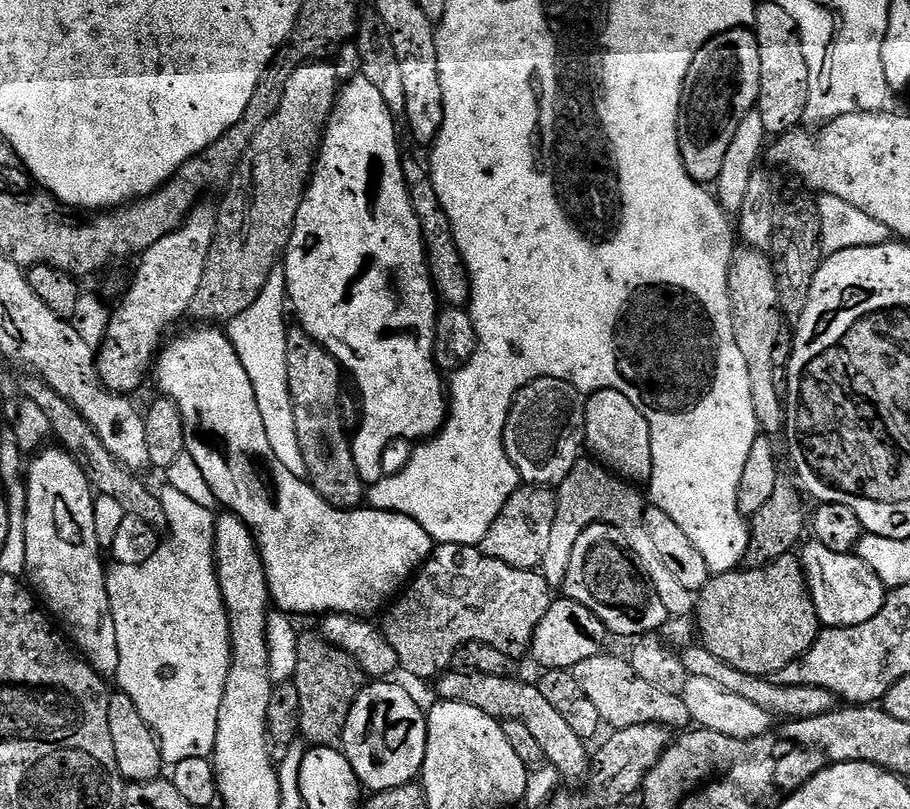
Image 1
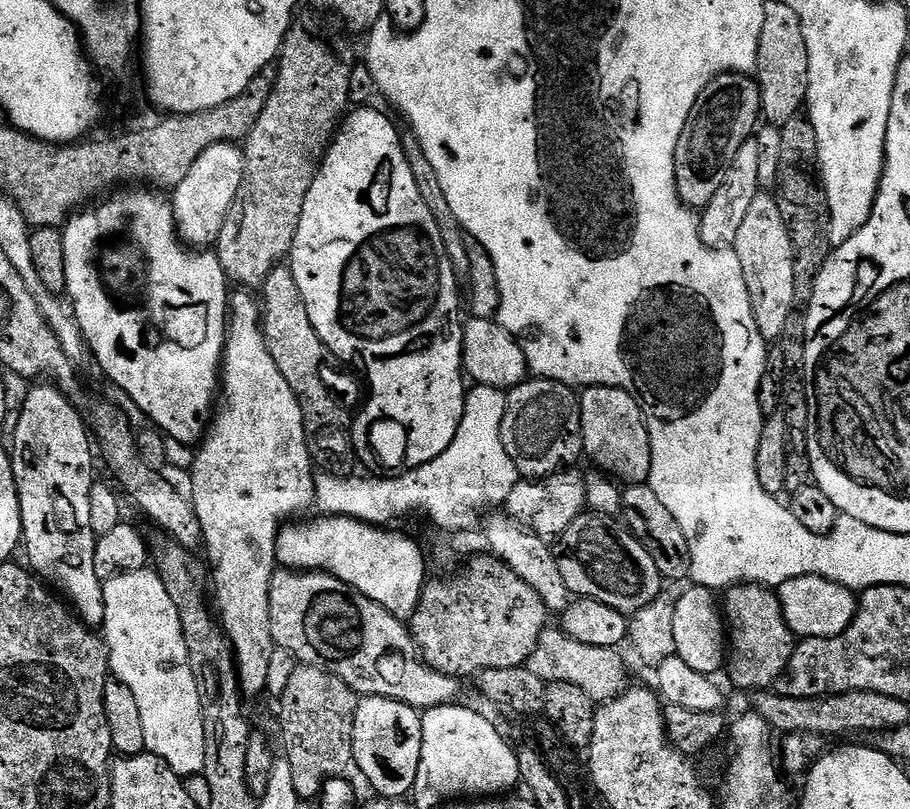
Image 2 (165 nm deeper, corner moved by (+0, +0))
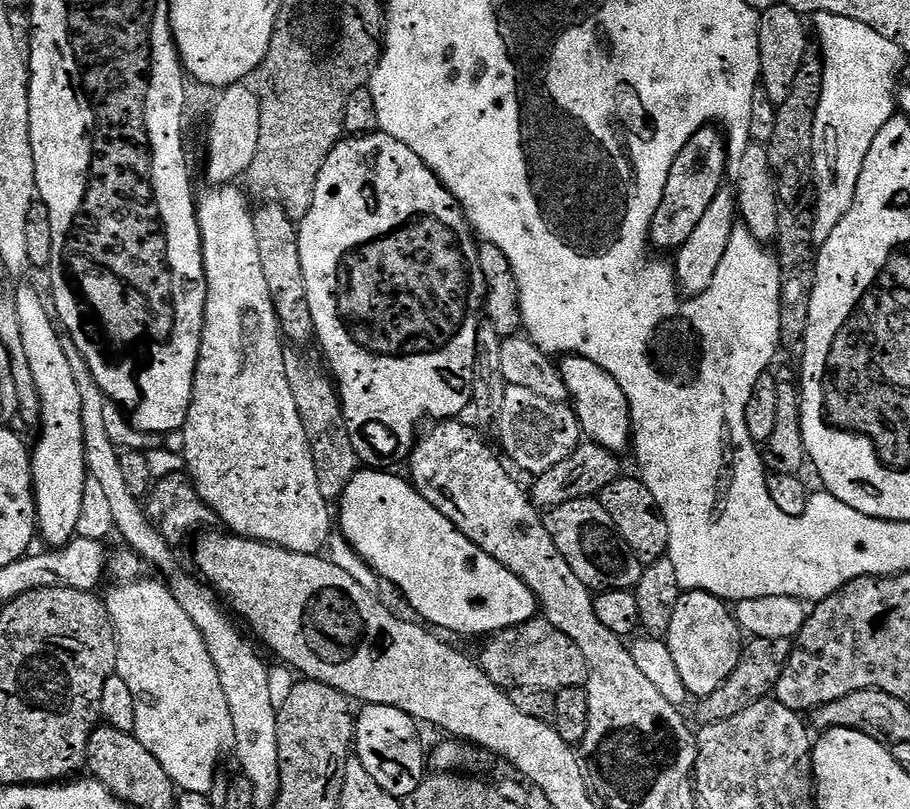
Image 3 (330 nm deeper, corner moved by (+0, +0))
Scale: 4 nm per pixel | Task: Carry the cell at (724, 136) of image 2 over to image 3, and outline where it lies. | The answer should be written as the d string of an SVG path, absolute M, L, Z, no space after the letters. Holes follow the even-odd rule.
M716 126L700 128L694 134L694 138L690 138L690 142L682 146L678 158L674 158L674 166L670 166L666 190L652 219L649 241L654 248L677 250L690 238L715 195L725 187L724 171L727 168L729 171L730 168L728 156L730 157L730 152L726 147L725 133Z

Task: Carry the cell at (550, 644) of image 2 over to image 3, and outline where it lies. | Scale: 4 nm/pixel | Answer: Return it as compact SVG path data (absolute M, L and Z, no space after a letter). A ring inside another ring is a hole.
M533 618L524 624L507 628L495 633L491 638L483 641L484 649L478 655L480 668L499 688L511 690L516 686L538 686L538 690L550 690L558 693L567 688L583 688L588 683L589 666L582 650L562 630L550 626L550 622L543 618Z

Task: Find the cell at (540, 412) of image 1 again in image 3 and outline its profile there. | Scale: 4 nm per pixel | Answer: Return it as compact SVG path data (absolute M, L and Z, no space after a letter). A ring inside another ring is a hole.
M513 384L507 385L505 390L499 428L500 444L505 452L503 455L509 461L512 459L522 471L531 474L558 466L558 462L562 462L562 458L570 458L570 454L574 454L582 442L580 420L576 416L575 407L552 402L550 398L542 398L542 394L534 394L534 390Z

